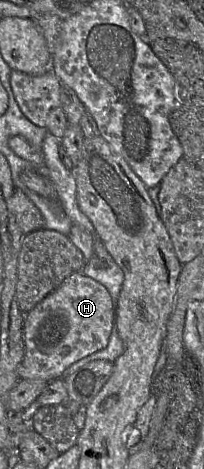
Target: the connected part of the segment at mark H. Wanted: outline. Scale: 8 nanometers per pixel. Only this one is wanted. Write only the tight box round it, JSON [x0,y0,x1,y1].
[17,272,115,380]

